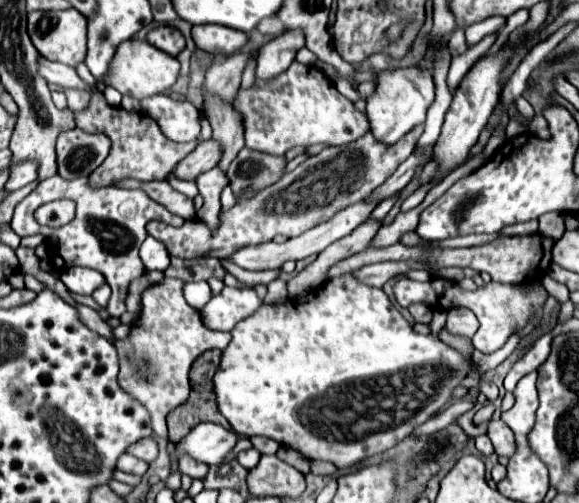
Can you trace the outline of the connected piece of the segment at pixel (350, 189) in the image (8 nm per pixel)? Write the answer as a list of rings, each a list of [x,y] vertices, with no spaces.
[[[418,124],[412,132],[402,136],[402,140],[388,146],[376,140],[374,134],[368,130],[362,138],[350,144],[326,148],[320,154],[310,156],[296,170],[284,174],[284,178],[280,178],[276,184],[260,190],[250,200],[236,202],[232,210],[220,216],[220,228],[216,232],[210,232],[200,220],[186,220],[182,228],[166,226],[154,220],[146,224],[146,230],[150,236],[160,240],[168,248],[170,256],[178,258],[224,258],[232,256],[242,246],[270,242],[276,234],[284,234],[288,238],[300,236],[302,232],[330,220],[342,208],[352,206],[370,196],[370,192],[378,188],[378,184],[382,184],[386,178],[390,178],[394,170],[412,154],[422,132],[424,124]]]

